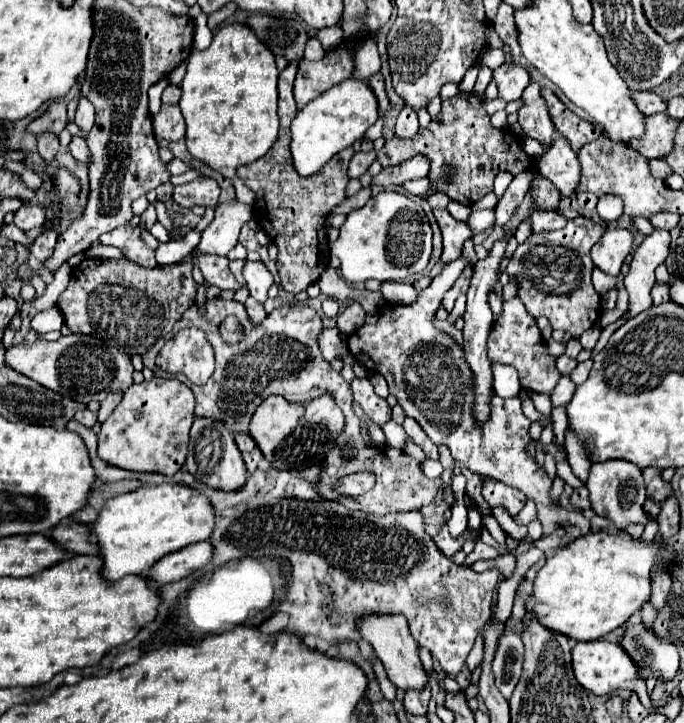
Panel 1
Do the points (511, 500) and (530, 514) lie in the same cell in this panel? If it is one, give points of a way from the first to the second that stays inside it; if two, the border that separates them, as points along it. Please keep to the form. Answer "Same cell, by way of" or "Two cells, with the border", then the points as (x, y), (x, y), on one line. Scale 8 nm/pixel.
Two cells, with the border (513, 516), (518, 515), (522, 511), (528, 499)

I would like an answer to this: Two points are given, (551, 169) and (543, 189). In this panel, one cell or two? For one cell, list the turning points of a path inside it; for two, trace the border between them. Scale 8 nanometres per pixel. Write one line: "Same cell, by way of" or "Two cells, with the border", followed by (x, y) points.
Two cells, with the border (539, 173), (542, 174), (542, 177), (546, 177), (546, 179), (549, 179), (558, 188), (558, 191), (561, 193), (561, 196)

